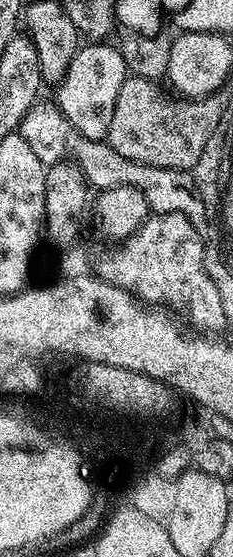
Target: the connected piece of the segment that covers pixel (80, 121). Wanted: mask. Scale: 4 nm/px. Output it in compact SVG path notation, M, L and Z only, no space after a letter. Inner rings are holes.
M82 44L71 59L71 67L67 67L63 79L56 86L55 104L81 137L92 141L106 140L111 127L111 114L115 111L115 99L119 99L119 87L123 87L126 76L124 57L116 44Z

